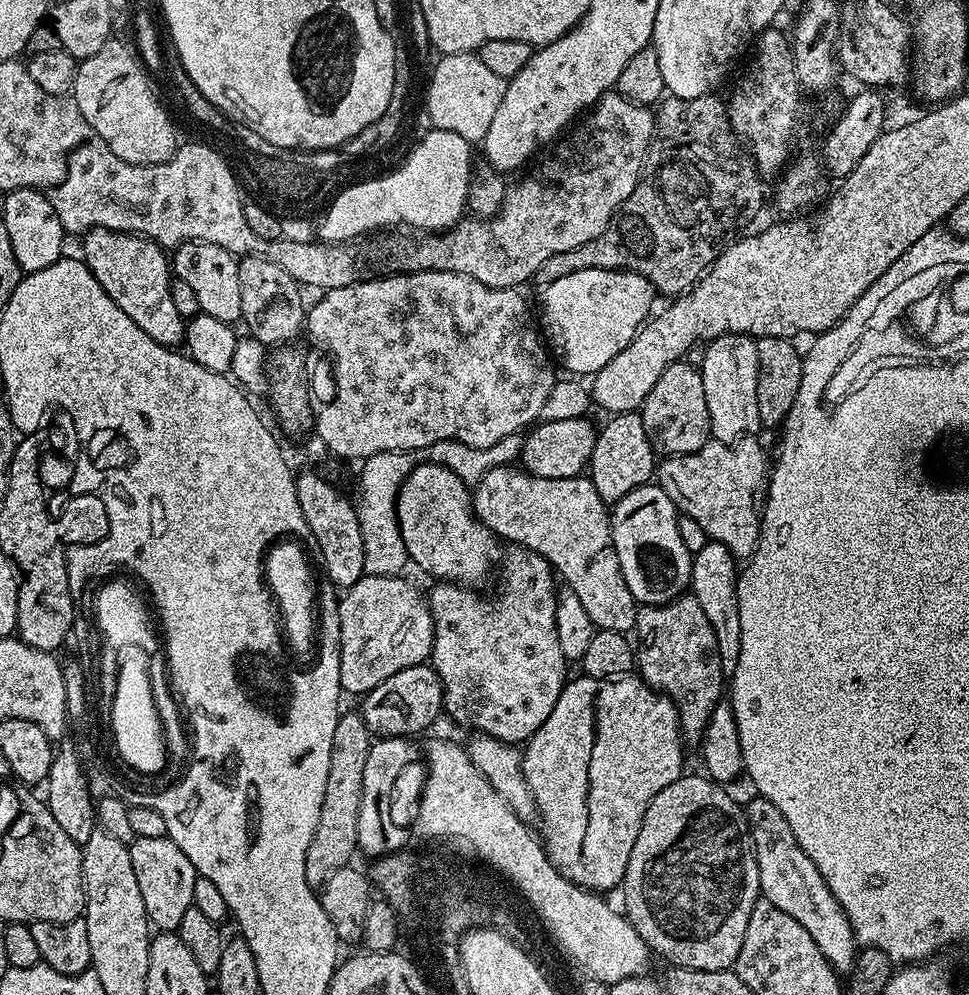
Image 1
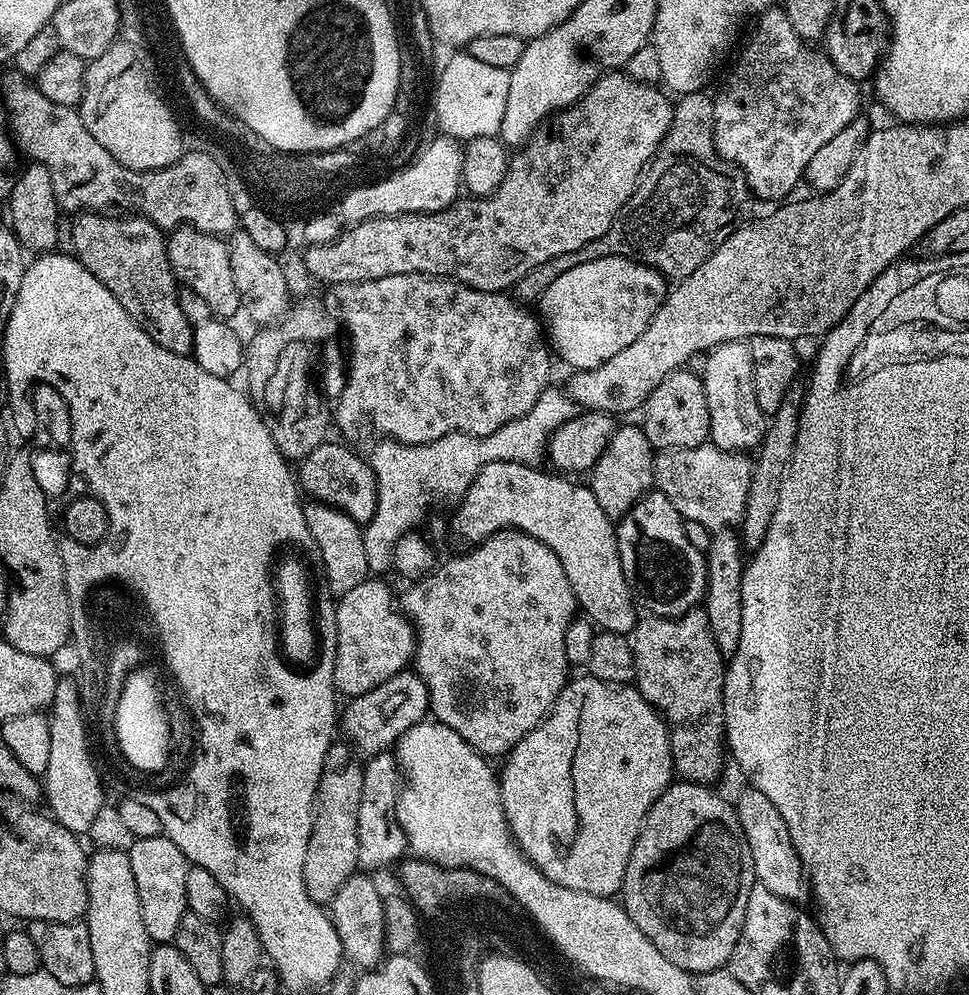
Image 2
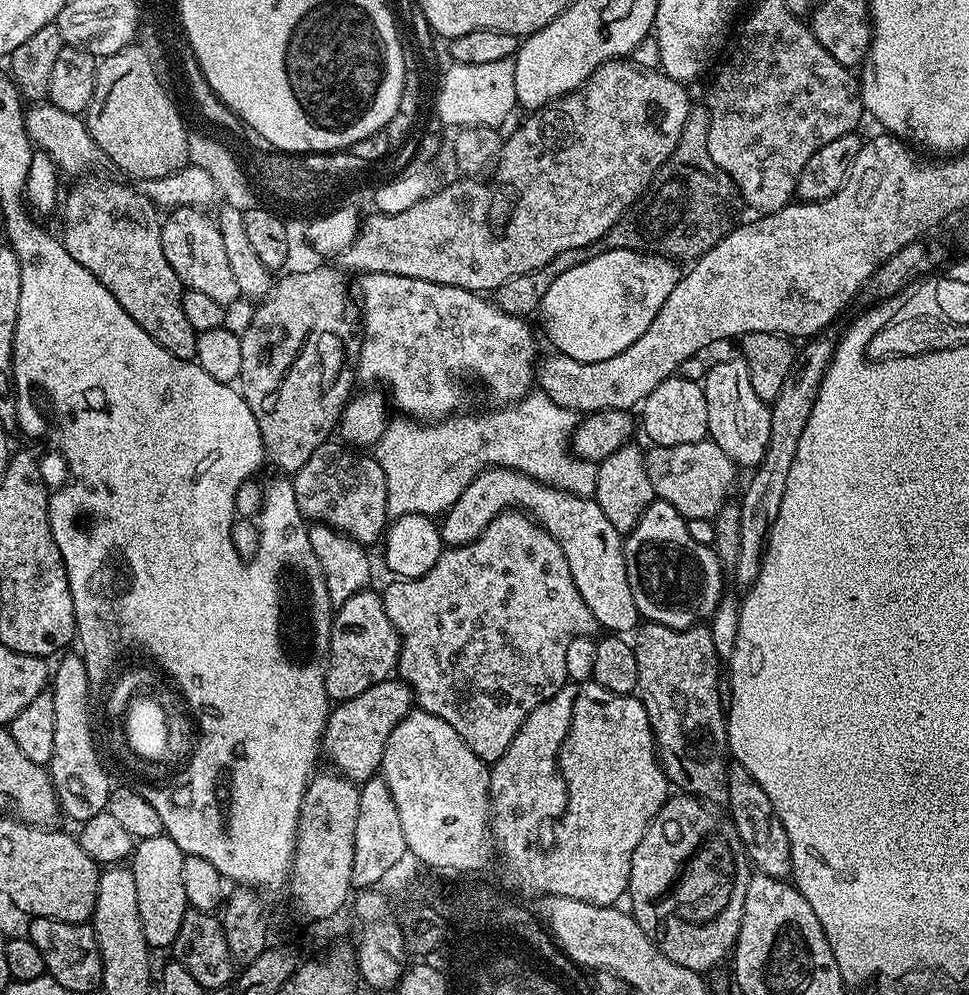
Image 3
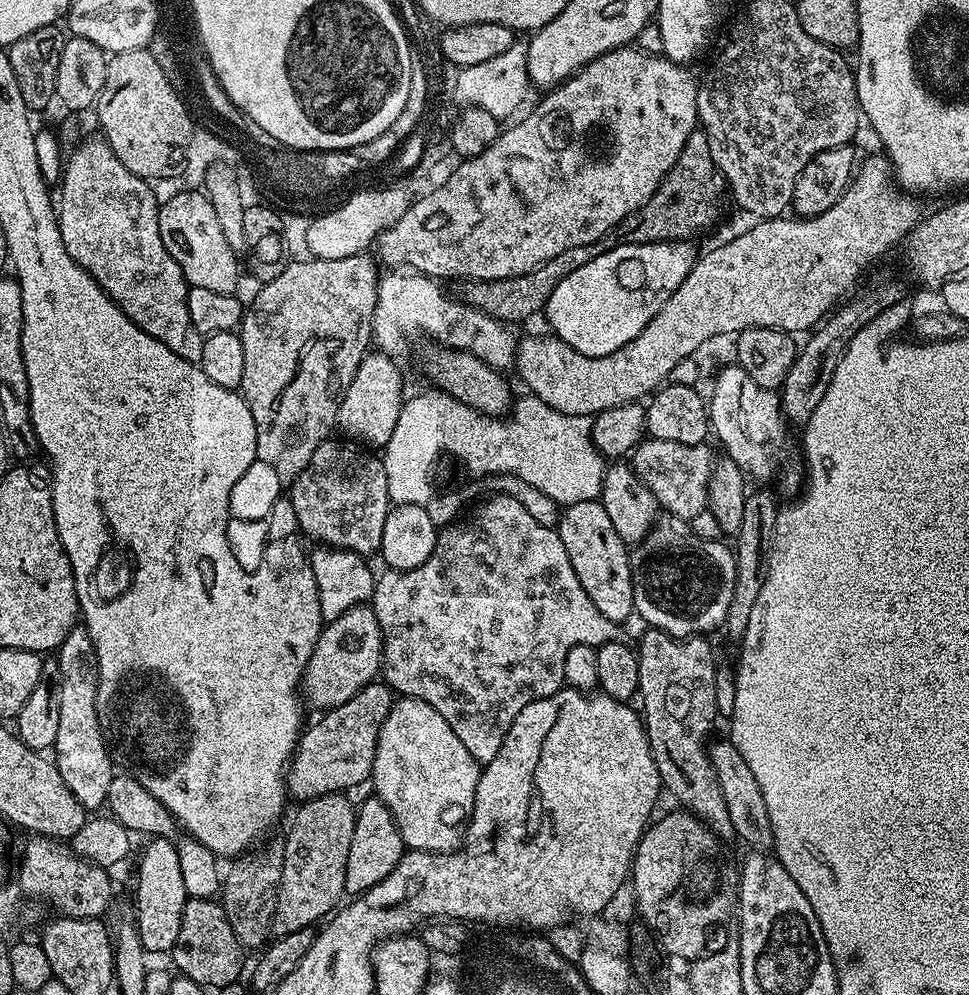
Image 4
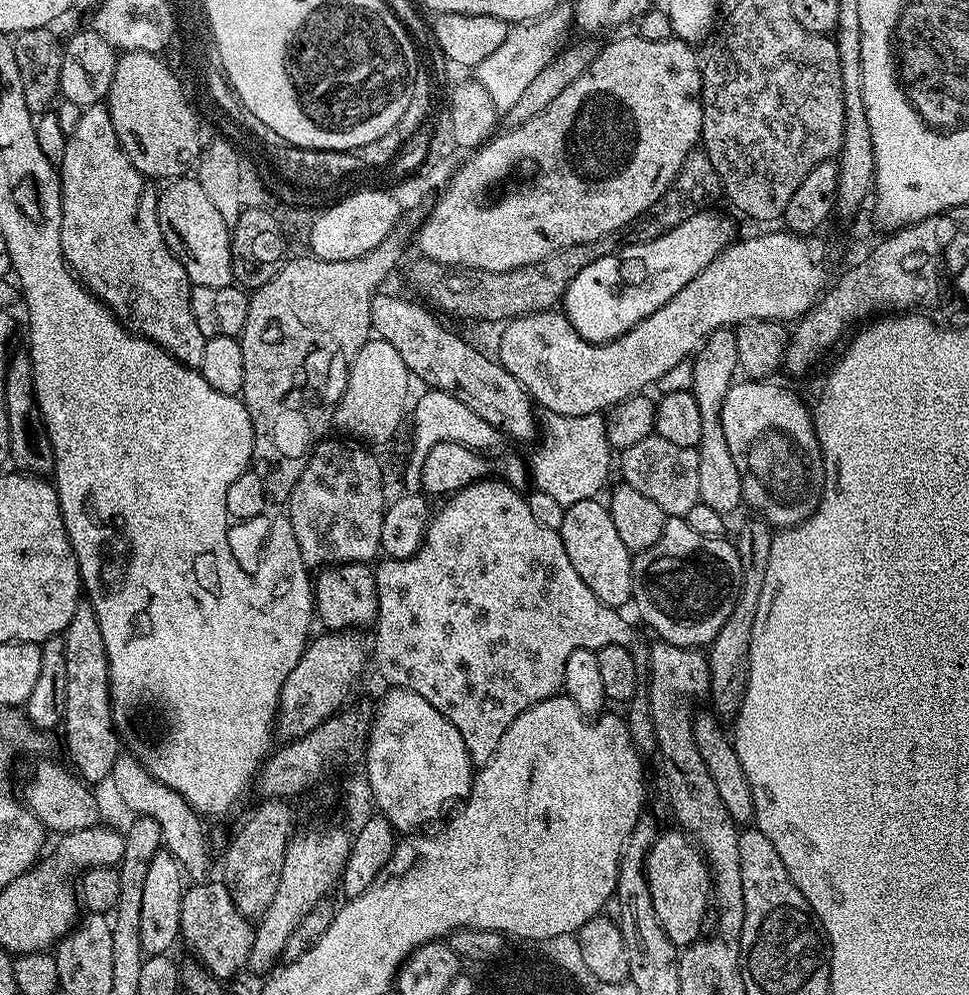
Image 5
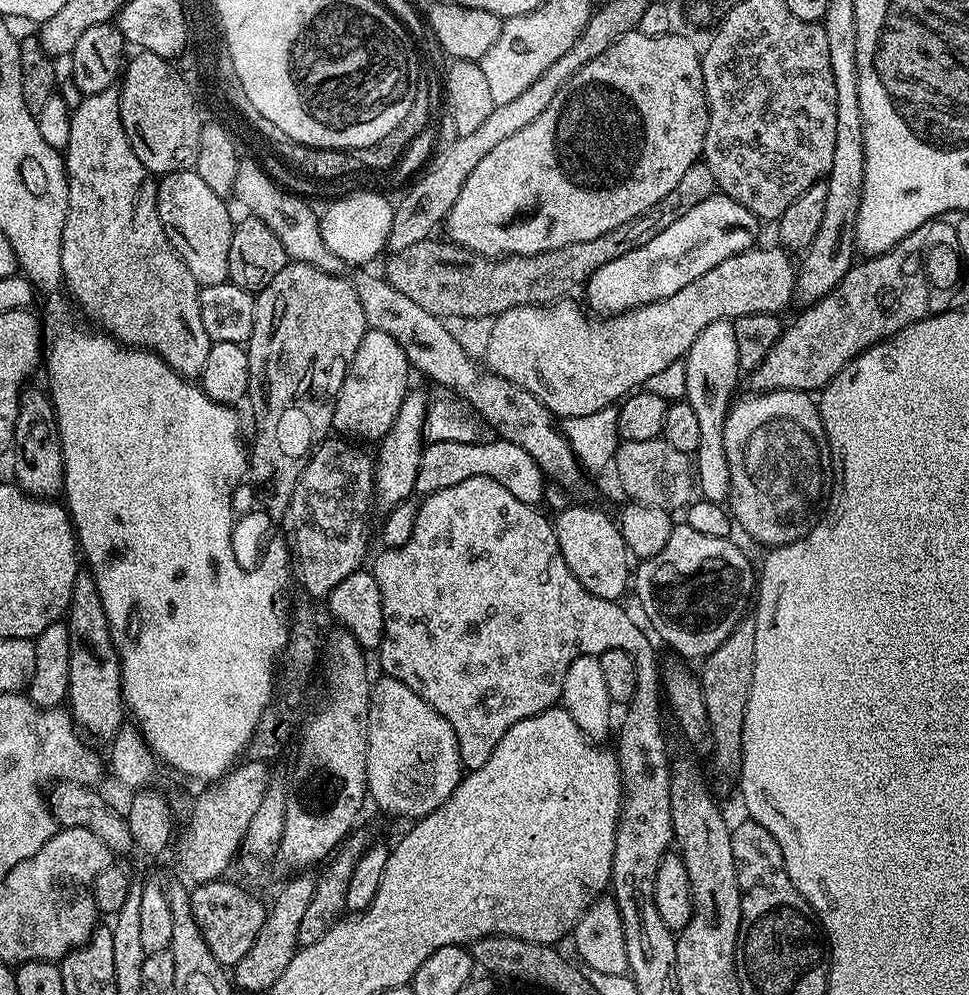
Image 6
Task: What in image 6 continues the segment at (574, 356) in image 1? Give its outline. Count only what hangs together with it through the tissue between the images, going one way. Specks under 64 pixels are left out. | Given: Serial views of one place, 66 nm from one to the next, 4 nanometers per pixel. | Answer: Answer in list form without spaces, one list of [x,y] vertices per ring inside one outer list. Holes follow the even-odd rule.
[[[714,194],[682,214],[678,222],[666,226],[662,234],[650,238],[646,246],[638,246],[638,250],[630,250],[594,270],[586,285],[587,307],[607,318],[670,298],[670,294],[678,294],[682,286],[690,286],[694,278],[702,278],[702,274],[714,270],[718,262],[726,262],[726,258],[734,254],[747,252],[757,243],[756,235],[760,228],[761,221],[753,212],[746,210],[746,206],[734,202],[729,196]]]

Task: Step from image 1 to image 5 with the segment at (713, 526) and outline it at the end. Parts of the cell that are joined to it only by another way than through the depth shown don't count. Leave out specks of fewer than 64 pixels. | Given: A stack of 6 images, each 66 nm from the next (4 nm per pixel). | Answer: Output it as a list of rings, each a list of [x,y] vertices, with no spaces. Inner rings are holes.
[[[655,434],[642,438],[642,442],[623,449],[618,456],[618,468],[623,483],[634,486],[634,490],[646,494],[653,502],[662,506],[665,517],[683,516],[690,506],[700,503],[698,494],[698,458],[696,448],[674,446],[674,442],[666,442],[666,438]]]

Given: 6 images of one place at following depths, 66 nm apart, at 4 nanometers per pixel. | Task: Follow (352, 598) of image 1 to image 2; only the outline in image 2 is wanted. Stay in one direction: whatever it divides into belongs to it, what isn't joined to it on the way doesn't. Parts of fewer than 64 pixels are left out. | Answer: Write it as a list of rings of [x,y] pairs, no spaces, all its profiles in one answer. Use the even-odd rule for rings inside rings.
[[[383,579],[363,580],[354,590],[339,597],[336,606],[336,657],[334,678],[337,693],[351,698],[382,686],[386,678],[405,671],[416,655],[416,629],[397,607],[398,600],[383,584]]]

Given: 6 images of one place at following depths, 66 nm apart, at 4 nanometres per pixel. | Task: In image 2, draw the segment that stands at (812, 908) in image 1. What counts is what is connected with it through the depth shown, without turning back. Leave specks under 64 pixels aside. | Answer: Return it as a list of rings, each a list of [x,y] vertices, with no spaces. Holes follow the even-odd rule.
[[[748,786],[740,797],[735,797],[734,807],[738,814],[738,822],[742,822],[742,834],[746,834],[746,842],[750,846],[750,858],[754,862],[754,874],[757,881],[768,890],[778,894],[778,898],[786,898],[793,902],[807,901],[810,896],[810,885],[804,874],[804,867],[798,858],[798,850],[794,850],[794,842],[790,838],[790,830],[778,814],[778,806],[762,794],[762,790]]]

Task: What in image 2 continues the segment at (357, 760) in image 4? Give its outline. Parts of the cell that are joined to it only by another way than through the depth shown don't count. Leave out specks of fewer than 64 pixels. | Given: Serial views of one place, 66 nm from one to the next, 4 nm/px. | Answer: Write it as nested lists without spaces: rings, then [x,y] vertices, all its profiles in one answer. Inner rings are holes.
[[[412,670],[386,678],[382,686],[374,686],[374,690],[366,690],[366,694],[351,697],[345,704],[348,705],[342,708],[342,732],[348,735],[347,743],[357,753],[364,752],[365,757],[389,751],[410,726],[422,722],[430,712],[426,682]]]

